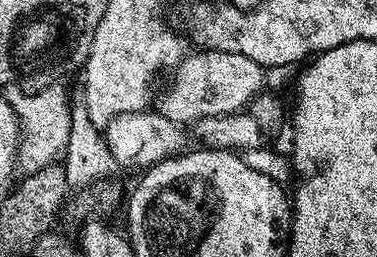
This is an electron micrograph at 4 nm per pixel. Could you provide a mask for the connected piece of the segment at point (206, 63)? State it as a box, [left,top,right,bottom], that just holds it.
[159,50,262,122]

